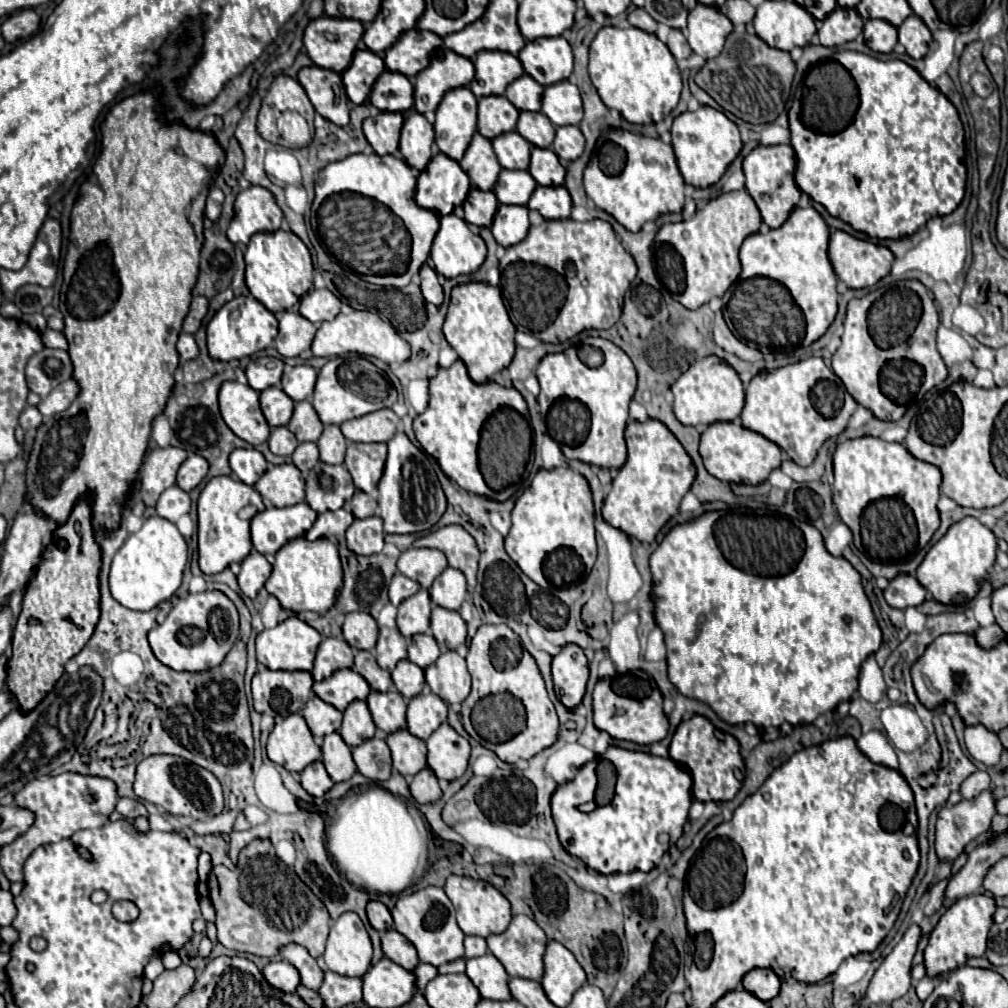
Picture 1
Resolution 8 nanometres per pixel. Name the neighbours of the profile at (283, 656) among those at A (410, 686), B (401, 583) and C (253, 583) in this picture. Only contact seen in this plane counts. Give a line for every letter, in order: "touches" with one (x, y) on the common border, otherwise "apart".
A: apart
B: apart
C: apart

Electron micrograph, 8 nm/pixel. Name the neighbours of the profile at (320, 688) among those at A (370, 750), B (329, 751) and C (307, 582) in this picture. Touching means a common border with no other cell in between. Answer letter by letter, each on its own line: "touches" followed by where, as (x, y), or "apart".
A: apart
B: apart
C: apart

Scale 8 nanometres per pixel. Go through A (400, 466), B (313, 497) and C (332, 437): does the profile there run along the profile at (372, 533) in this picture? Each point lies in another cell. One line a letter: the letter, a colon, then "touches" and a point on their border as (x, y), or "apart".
A: touches (382, 522)
B: apart
C: apart

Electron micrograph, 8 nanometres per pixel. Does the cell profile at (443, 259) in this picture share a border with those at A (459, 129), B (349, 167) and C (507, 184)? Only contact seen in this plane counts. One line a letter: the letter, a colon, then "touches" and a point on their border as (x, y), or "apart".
A: apart
B: touches (434, 239)
C: apart

